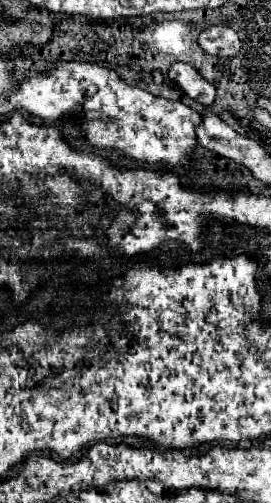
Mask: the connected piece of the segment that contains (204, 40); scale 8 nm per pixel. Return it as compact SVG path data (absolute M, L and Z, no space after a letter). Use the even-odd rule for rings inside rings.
M211 26L199 34L199 46L211 56L233 58L241 50L241 40L233 28Z

